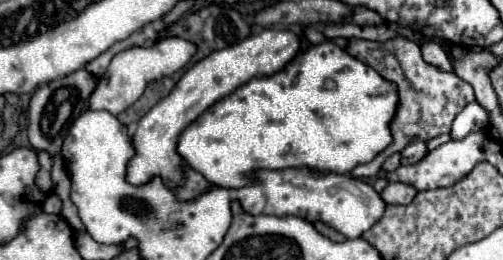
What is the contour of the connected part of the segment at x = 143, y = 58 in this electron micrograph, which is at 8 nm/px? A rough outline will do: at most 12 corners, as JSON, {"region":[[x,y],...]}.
{"region":[[167,38],[117,54],[89,98],[91,110],[123,112],[195,46]]}

